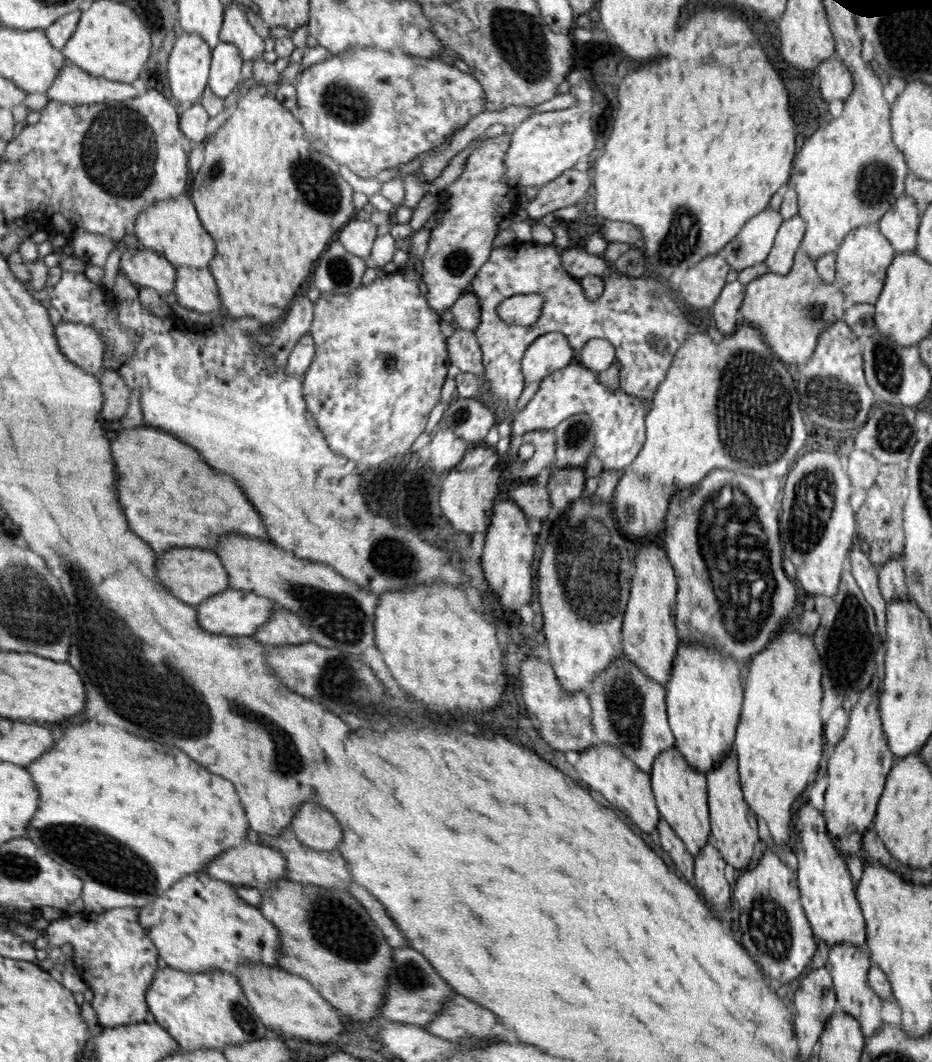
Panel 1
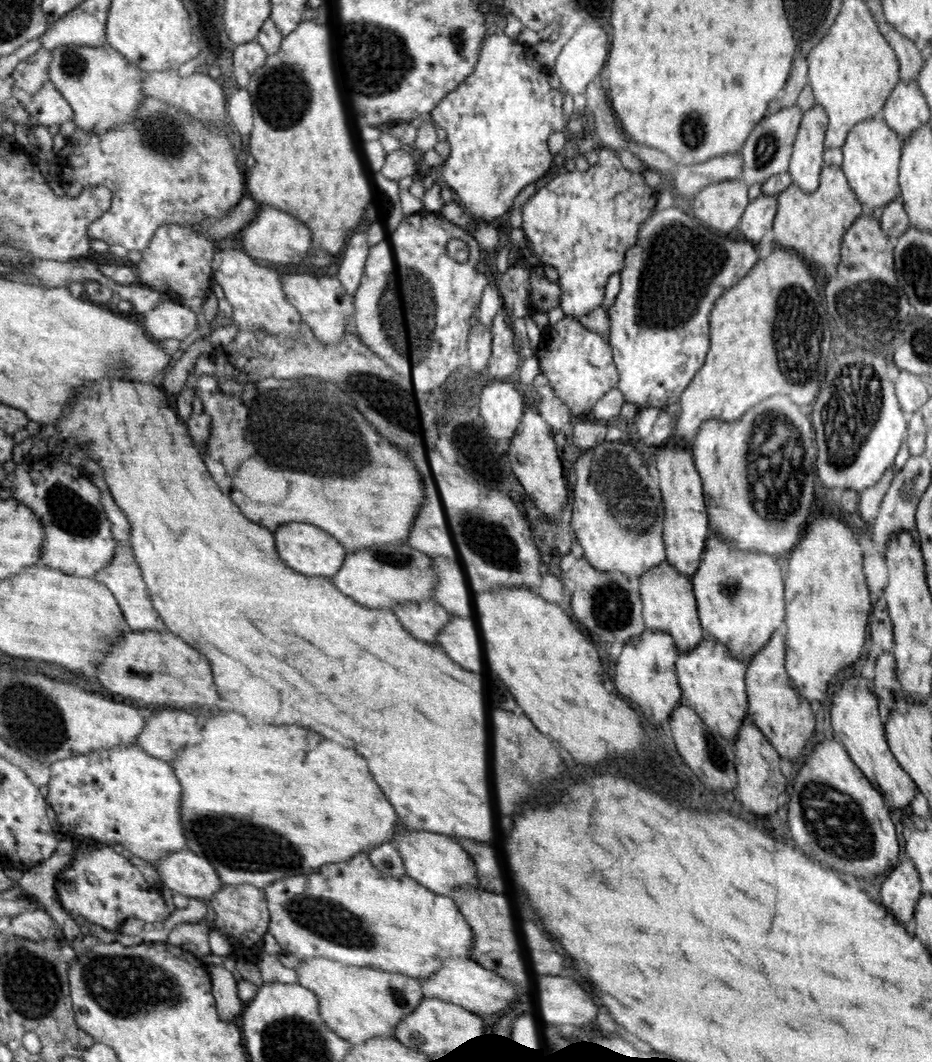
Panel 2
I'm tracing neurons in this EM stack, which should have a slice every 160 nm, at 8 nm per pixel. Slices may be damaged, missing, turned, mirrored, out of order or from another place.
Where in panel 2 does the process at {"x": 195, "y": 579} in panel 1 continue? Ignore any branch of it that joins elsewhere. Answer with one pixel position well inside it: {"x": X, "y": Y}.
{"x": 308, "y": 549}

